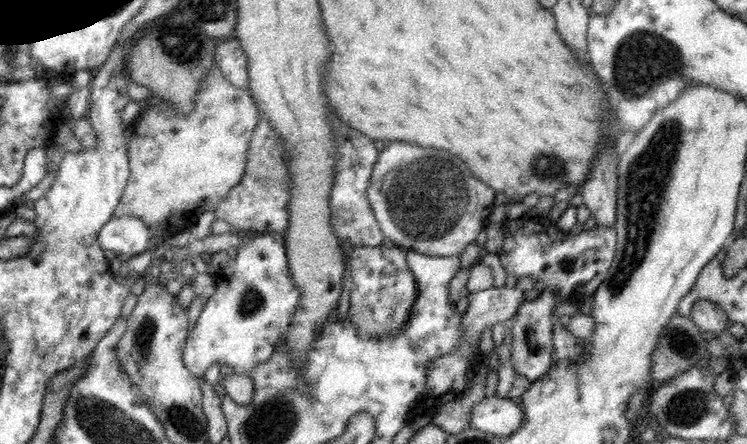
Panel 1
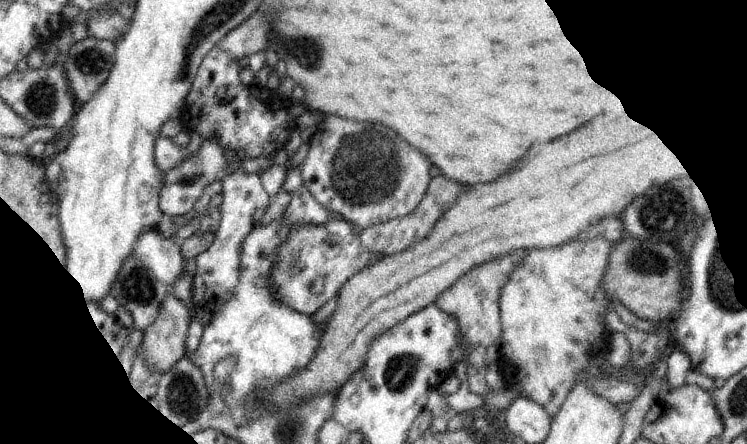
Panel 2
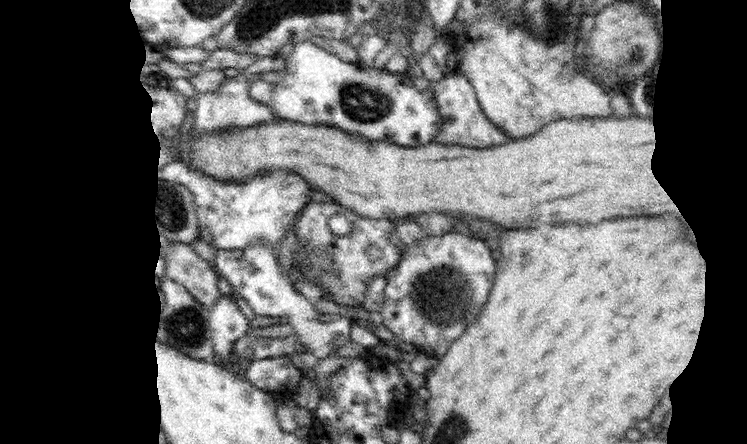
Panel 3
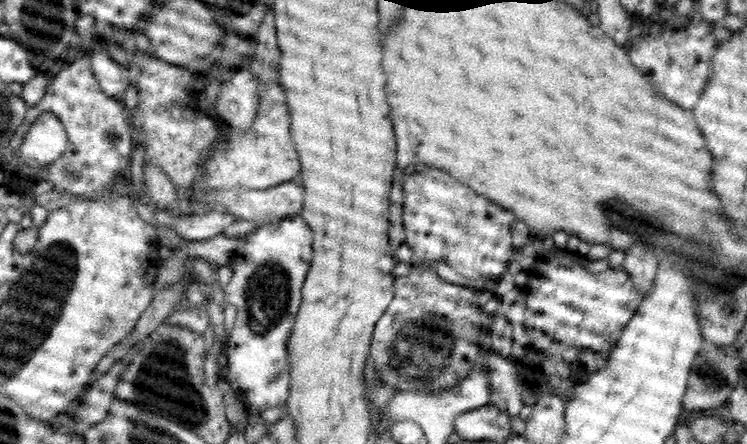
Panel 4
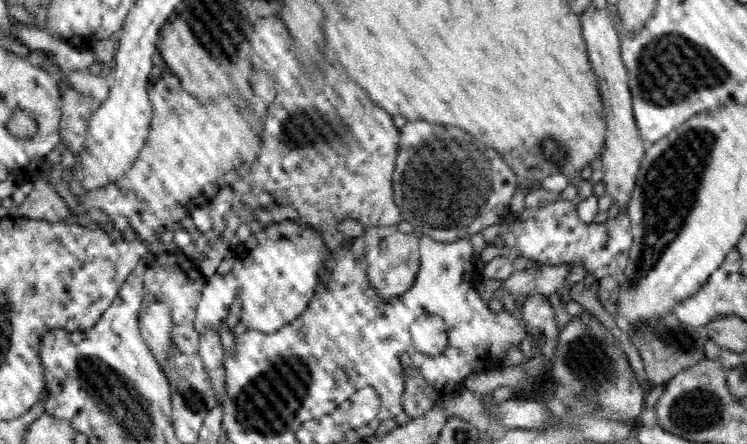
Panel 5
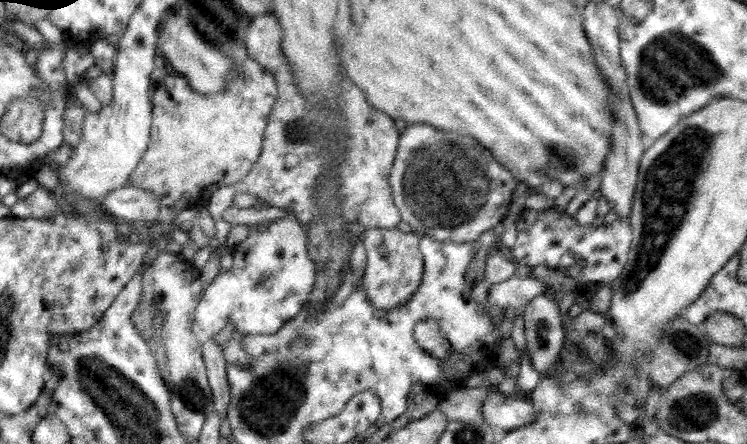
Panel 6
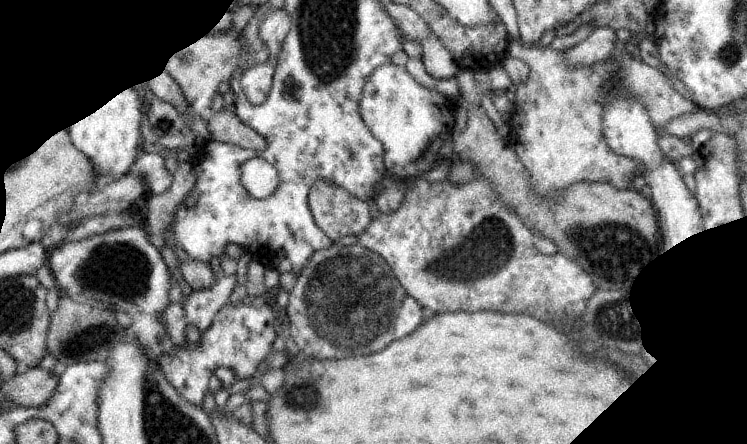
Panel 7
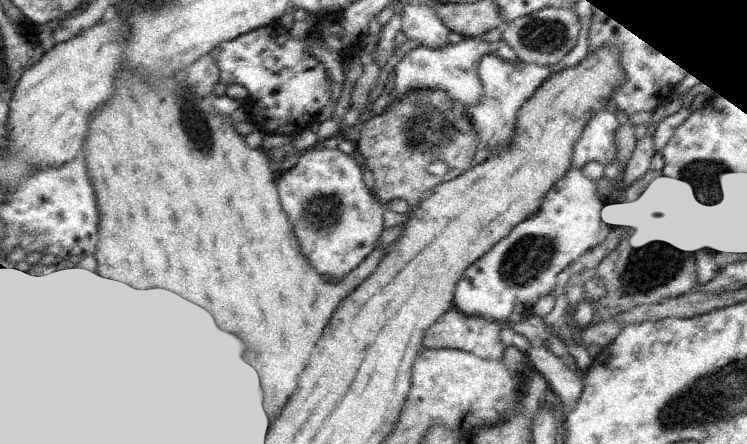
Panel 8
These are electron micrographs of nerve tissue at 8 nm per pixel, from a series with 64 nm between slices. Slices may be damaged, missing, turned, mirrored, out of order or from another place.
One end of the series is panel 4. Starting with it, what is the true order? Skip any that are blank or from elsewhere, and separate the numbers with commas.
4, 8, 3, 2, 1, 6, 5, 7

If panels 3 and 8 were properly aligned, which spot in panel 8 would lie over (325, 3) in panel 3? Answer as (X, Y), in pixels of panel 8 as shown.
(631, 278)

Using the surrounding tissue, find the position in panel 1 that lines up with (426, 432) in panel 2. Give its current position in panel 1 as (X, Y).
(184, 319)

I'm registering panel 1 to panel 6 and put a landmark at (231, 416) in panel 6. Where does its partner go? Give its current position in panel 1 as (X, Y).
(228, 443)

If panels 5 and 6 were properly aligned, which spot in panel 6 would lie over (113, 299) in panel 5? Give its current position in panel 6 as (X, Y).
(113, 299)

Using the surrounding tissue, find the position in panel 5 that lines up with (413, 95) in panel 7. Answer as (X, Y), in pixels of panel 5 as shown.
(258, 287)

